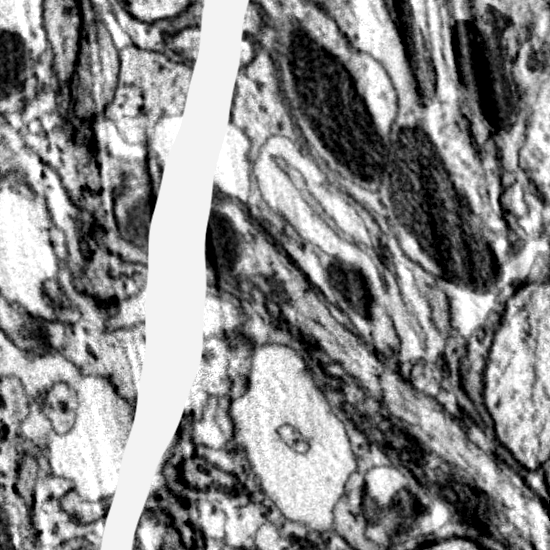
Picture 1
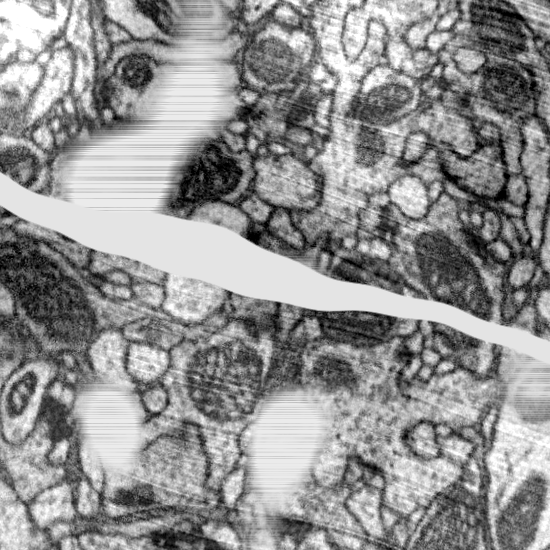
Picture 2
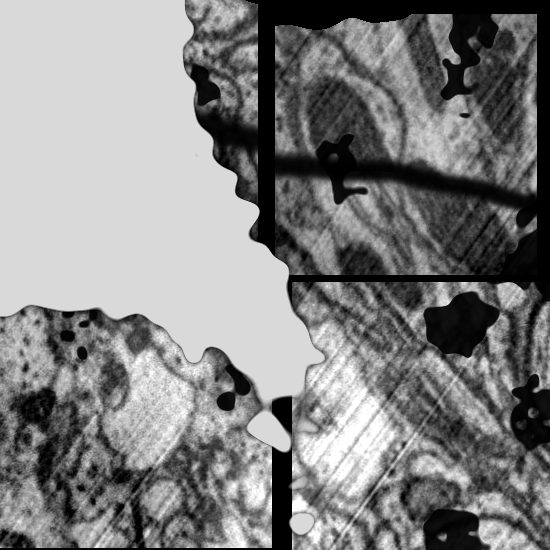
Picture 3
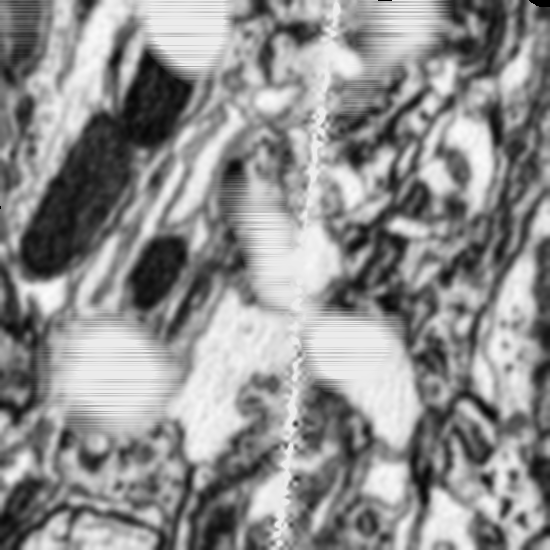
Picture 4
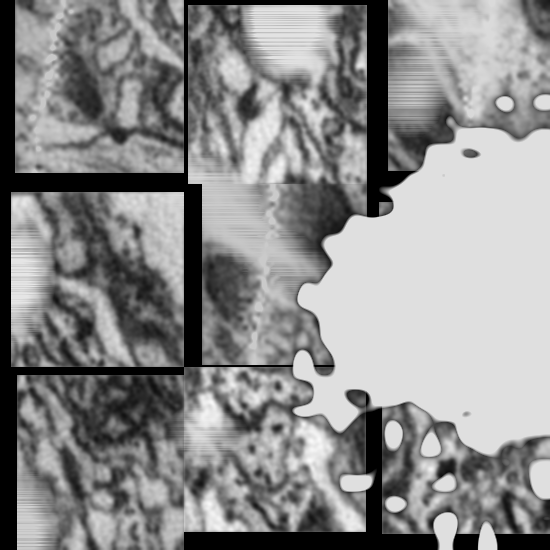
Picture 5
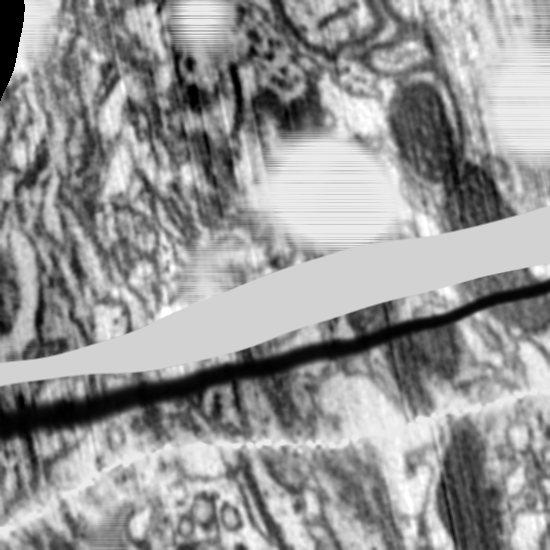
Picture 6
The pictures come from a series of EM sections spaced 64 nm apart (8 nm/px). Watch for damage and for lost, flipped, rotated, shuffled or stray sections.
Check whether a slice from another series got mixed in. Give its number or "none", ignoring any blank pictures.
2

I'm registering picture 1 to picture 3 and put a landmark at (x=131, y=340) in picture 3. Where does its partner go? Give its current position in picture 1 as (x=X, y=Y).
(x=76, y=367)

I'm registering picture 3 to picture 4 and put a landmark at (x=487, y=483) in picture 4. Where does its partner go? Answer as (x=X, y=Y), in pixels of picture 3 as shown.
(x=65, y=500)

